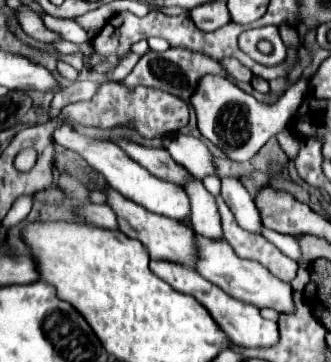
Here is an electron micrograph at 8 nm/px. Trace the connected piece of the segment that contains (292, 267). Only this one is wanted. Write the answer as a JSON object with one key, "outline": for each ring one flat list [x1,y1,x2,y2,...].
{"outline":[[220,195,216,197,216,205,218,205,220,219,222,219,224,239,232,245,236,255,262,263,266,269,270,269,270,273,274,273,282,281,292,281,296,277,298,265,296,265,294,259,286,257,276,245,266,241,262,235,256,235,256,233,250,233,250,231,242,229,234,221,232,211,224,205]]}

